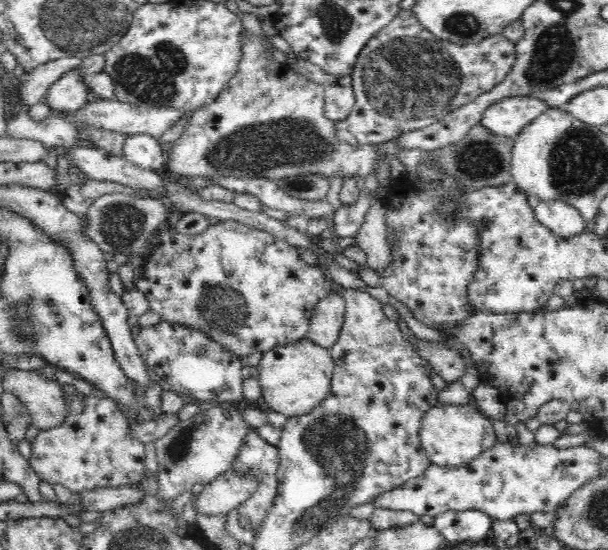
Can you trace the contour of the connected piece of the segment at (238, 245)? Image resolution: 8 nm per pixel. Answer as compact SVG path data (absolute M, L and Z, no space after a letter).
M226 218L215 225L209 227L198 236L188 236L180 234L175 228L169 228L161 233L158 248L154 250L153 255L147 257L142 266L143 277L138 280L135 288L148 300L149 311L160 316L160 322L166 322L169 325L184 326L188 330L196 330L197 333L204 334L206 338L214 342L226 353L232 353L232 356L239 359L244 356L250 356L254 352L264 352L272 350L276 346L285 346L292 342L303 340L309 334L310 316L318 302L326 298L332 292L333 281L330 279L324 268L319 265L312 266L300 258L295 246L286 241L276 238L263 227L252 226L250 222L240 222L236 218Z

